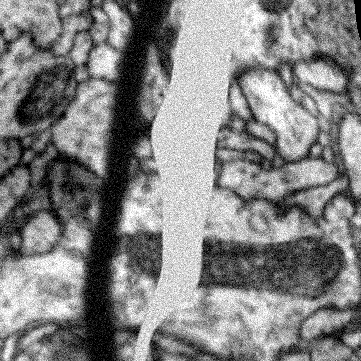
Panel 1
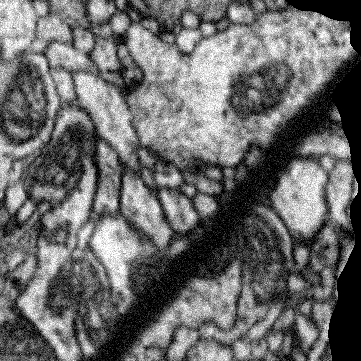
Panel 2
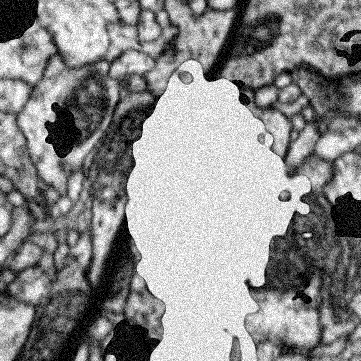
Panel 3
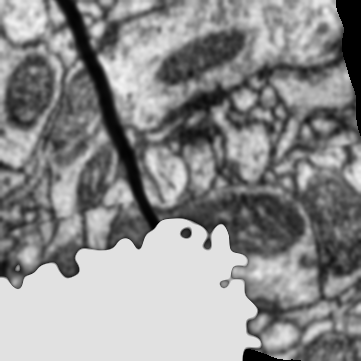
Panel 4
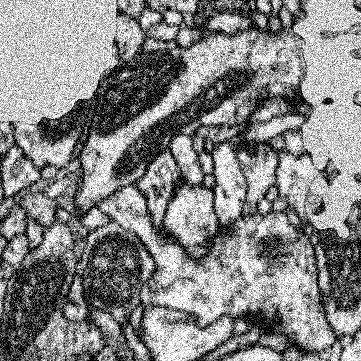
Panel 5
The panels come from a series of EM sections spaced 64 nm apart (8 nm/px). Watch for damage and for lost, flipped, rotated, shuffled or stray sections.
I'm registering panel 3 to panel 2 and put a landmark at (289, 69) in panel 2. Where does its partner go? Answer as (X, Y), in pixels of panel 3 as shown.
(287, 10)

